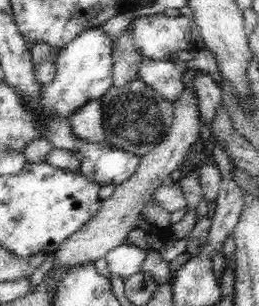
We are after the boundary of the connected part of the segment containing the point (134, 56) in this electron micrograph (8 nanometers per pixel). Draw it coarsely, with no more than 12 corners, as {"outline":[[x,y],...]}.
{"outline":[[131,27],[114,41],[112,81],[138,79],[142,56]]}

